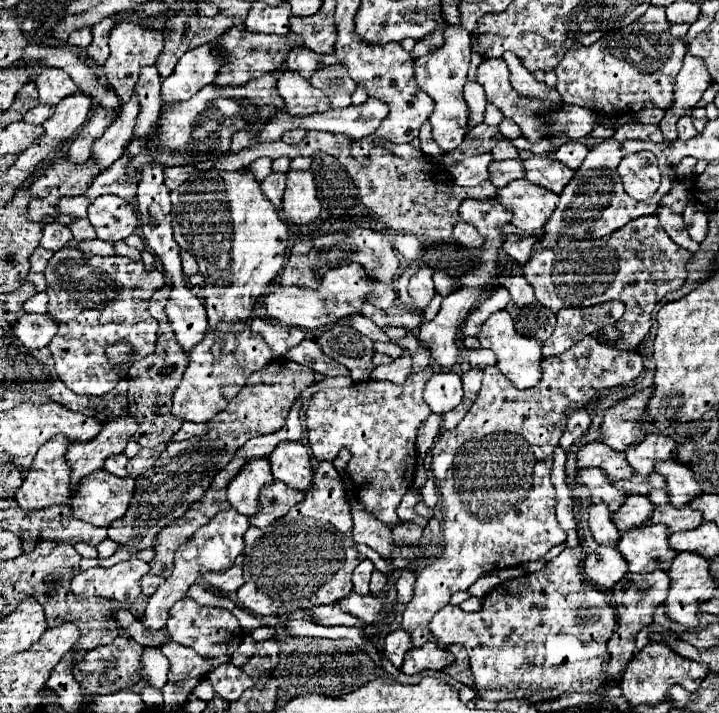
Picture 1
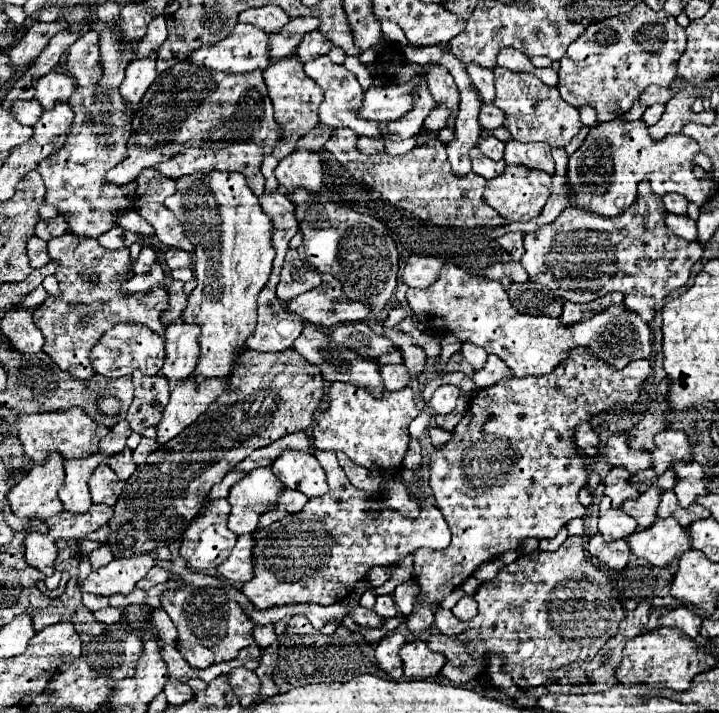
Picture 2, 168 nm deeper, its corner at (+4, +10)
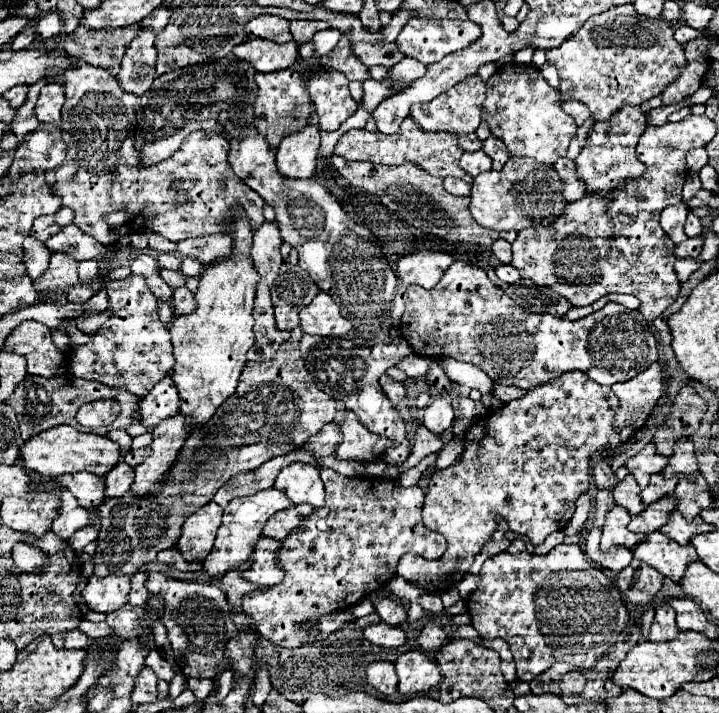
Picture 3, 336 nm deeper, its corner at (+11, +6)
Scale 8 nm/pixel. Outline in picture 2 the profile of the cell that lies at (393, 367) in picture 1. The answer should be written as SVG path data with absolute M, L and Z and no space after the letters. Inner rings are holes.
M380 364L378 368L384 388L388 390L400 390L410 382L410 374L404 364Z

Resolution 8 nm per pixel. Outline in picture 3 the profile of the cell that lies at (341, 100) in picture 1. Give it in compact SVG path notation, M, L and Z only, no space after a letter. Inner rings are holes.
M321 68L313 74L305 74L305 82L323 132L337 130L351 114L355 114L357 102L351 98L347 78L341 72Z

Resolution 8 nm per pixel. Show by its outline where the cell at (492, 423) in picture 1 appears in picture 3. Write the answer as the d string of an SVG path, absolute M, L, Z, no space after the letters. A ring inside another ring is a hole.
M567 372L565 376L559 376L557 380L551 380L549 384L543 384L543 386L537 386L533 390L529 390L525 394L525 398L521 400L513 400L509 404L505 404L499 412L493 412L493 414L487 414L485 418L481 418L471 430L467 430L465 434L465 452L463 452L463 458L461 462L445 468L445 470L435 470L431 480L429 480L429 490L425 494L425 506L423 506L423 524L433 530L433 532L439 532L447 538L447 552L439 558L439 560L425 560L421 556L415 556L415 554L405 554L397 566L397 574L403 576L407 582L419 586L423 592L433 592L433 594L441 594L453 586L457 586L461 582L461 578L467 574L467 570L471 568L475 556L483 550L483 546L493 538L495 530L497 530L497 520L495 520L495 514L505 518L507 524L509 524L509 530L521 534L521 536L529 536L529 542L533 542L535 546L539 546L551 532L555 530L565 530L569 520L573 518L573 512L575 512L575 500L589 490L589 484L591 484L591 458L613 444L613 438L617 438L617 432L613 432L613 416L617 412L617 396L613 394L613 390L609 386L599 386L597 382L589 380L587 374L583 372Z

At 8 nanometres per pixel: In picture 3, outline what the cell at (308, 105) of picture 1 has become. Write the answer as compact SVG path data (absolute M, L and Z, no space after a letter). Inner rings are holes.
M295 70L285 72L269 72L269 74L255 74L257 82L257 100L255 100L255 124L261 134L267 136L269 144L273 148L279 146L279 142L297 128L305 128L309 124L309 106L311 98L307 94L307 88L303 84L303 78Z

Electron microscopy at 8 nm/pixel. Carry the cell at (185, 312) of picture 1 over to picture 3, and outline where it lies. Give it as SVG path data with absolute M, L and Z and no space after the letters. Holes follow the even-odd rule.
M169 374L161 384L157 384L157 388L153 388L153 392L149 392L149 396L141 400L139 422L145 428L155 428L159 422L175 416L177 412L179 412L179 396L177 388L173 388L173 380Z

